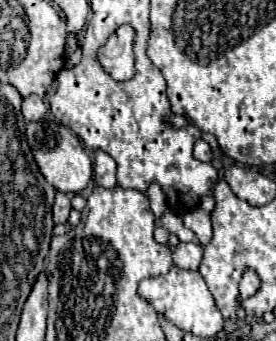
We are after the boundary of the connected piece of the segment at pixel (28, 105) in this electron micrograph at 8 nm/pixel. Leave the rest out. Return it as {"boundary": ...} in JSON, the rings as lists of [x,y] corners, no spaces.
{"boundary":[[[29,95],[23,99],[23,107],[21,107],[21,113],[25,117],[25,121],[41,121],[47,113],[47,107],[43,103],[41,97],[37,95]]]}

